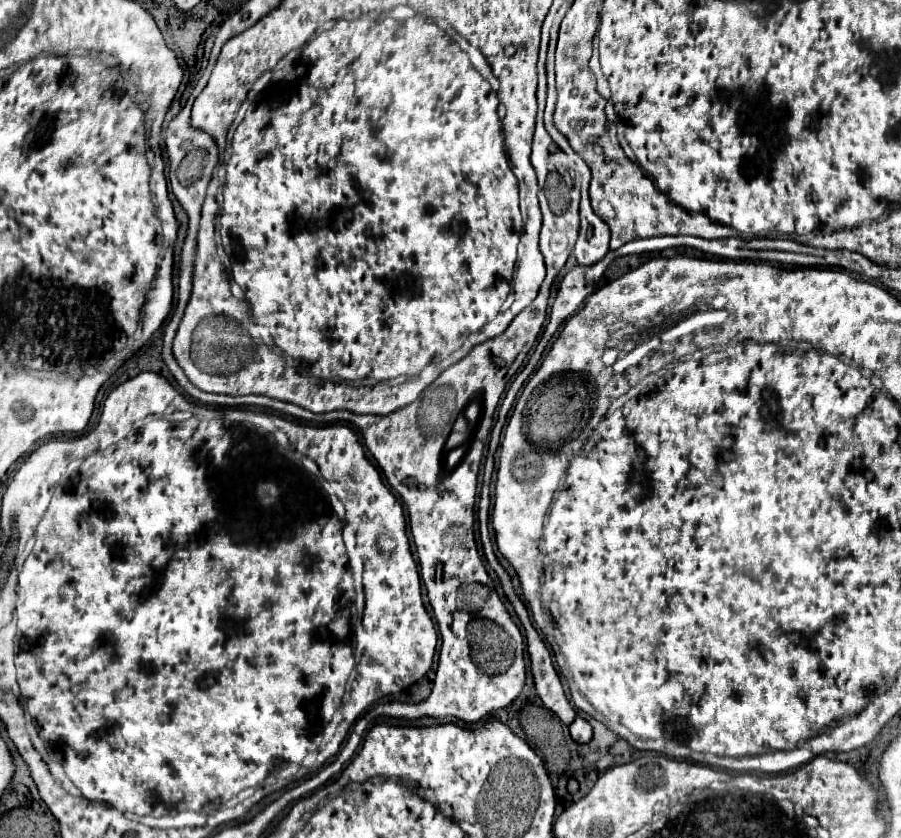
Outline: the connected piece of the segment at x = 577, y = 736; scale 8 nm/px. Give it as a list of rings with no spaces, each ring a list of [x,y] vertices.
[[[577,717],[577,719],[569,725],[569,731],[571,731],[571,737],[573,737],[577,743],[587,743],[587,741],[591,741],[591,737],[593,737],[591,725],[589,725],[585,719],[581,719],[581,717]]]

